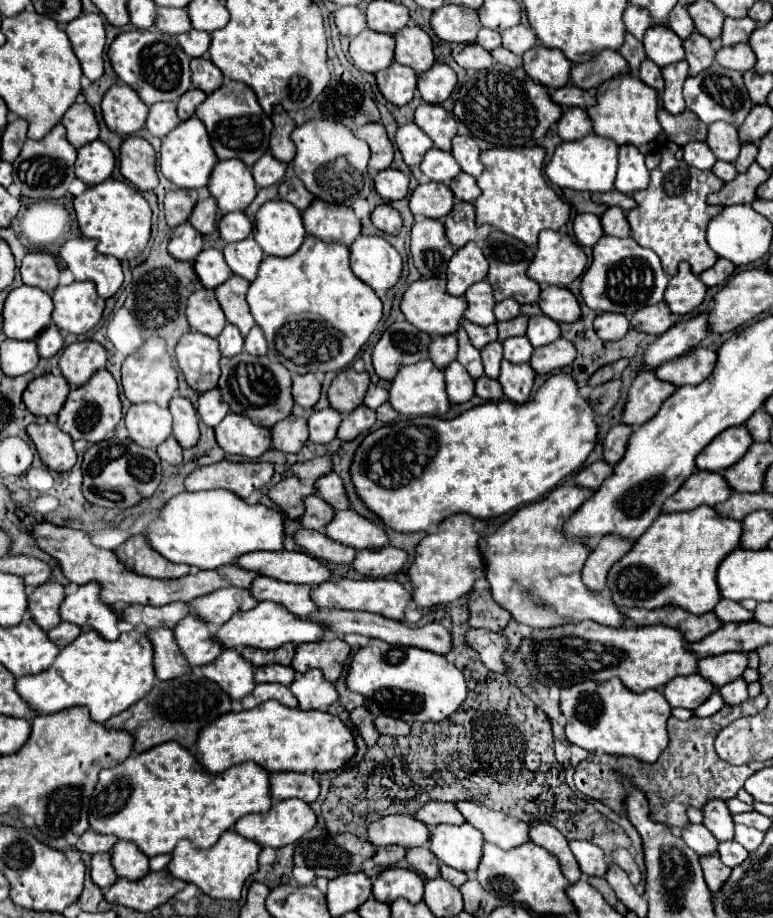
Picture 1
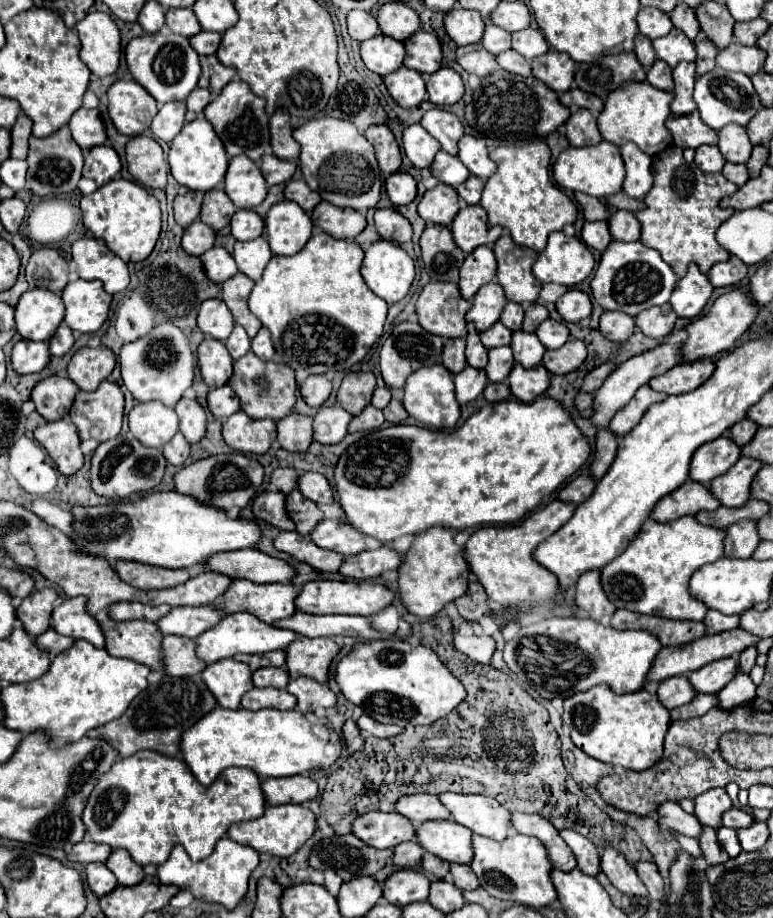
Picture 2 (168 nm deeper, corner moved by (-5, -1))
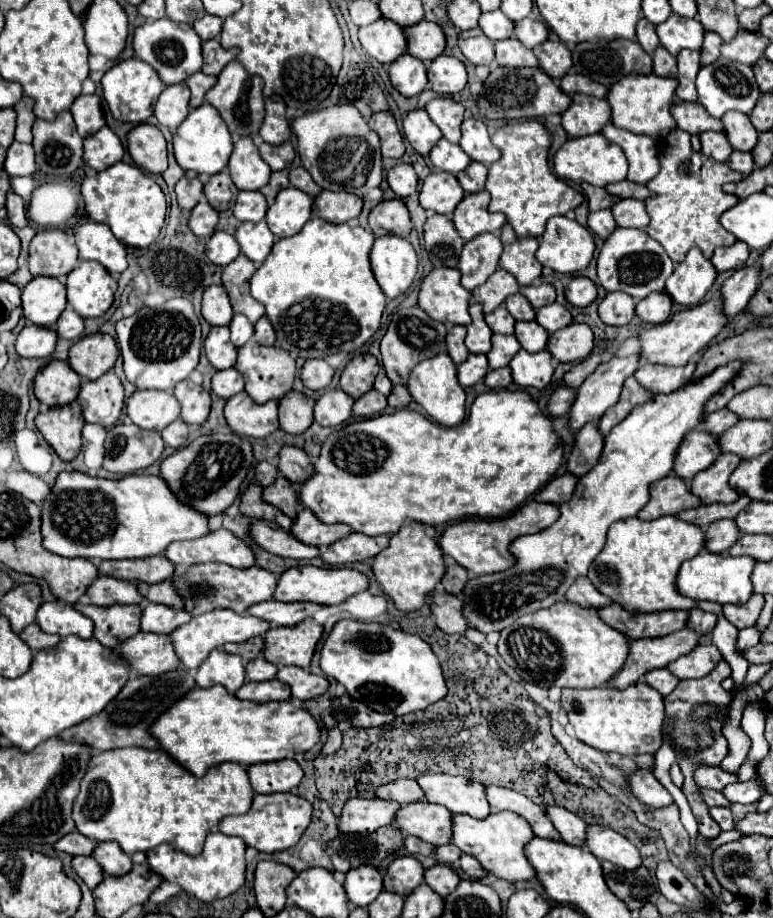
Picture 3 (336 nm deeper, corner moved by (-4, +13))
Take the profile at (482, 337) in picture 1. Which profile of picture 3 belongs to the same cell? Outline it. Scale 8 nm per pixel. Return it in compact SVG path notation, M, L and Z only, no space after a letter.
M500 305L496 311L492 311L490 315L486 315L486 323L492 329L492 333L504 333L504 335L512 335L514 333L514 323L516 319L506 311L504 305Z

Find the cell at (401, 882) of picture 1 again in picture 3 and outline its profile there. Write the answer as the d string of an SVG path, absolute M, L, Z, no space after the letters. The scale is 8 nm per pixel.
M402 855L396 857L384 875L384 889L396 895L410 895L420 883L424 881L424 867L420 865L420 861L412 855Z

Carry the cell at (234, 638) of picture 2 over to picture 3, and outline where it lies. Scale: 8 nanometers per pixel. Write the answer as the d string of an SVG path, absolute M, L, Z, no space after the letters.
M214 609L210 613L192 617L186 625L182 625L174 633L170 633L170 639L174 643L174 651L178 653L182 665L186 669L196 671L212 649L224 647L226 643L242 643L242 641L248 641L248 639L258 637L258 635L264 637L268 629L270 629L270 623L264 621L264 619L250 617L250 615L238 615L232 609Z

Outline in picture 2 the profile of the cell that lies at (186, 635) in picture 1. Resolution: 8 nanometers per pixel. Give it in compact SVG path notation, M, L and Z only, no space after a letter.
M177 635L163 637L161 659L165 675L171 677L189 677L205 669L205 663L201 663L195 655L195 641L187 637L177 637Z

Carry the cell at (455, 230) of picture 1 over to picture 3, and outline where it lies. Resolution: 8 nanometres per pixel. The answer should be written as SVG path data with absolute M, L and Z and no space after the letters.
M488 191L466 193L464 199L458 203L452 221L464 241L480 233L496 233L506 223L504 214L488 213L488 203L490 203Z

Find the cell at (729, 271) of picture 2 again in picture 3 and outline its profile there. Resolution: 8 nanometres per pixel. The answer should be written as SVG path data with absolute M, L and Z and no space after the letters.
M736 241L730 247L716 247L714 255L712 255L712 265L718 271L728 271L728 269L738 269L746 263L748 259L748 245L744 245L742 241Z

